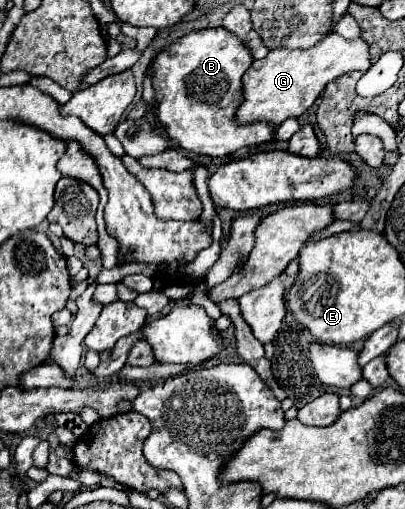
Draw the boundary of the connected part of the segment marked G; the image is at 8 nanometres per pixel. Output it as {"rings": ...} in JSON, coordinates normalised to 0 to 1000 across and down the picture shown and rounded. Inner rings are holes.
{"rings":[[[817,65],[763,96],[669,96],[659,112],[630,120],[605,143],[605,198],[585,214],[580,230],[590,242],[659,238],[674,246],[694,246],[709,230],[738,230],[743,222],[753,222],[812,159],[867,139],[901,139],[906,132],[911,88],[896,81],[891,69],[877,77],[847,77],[842,69]]]}

